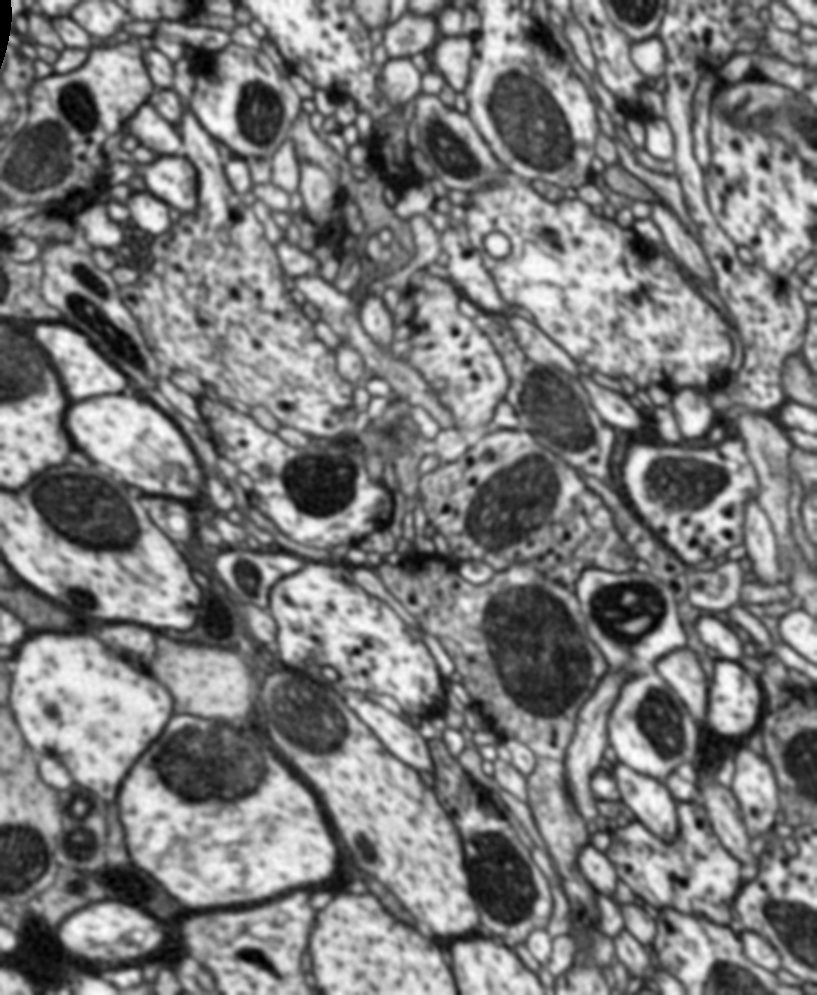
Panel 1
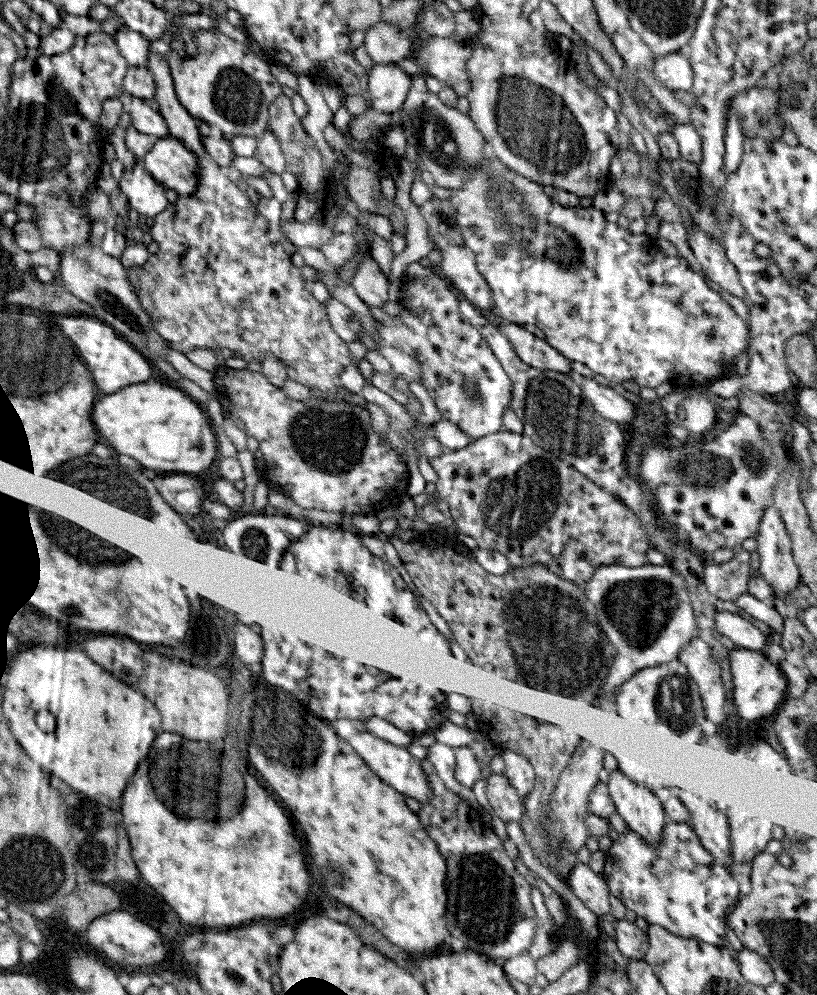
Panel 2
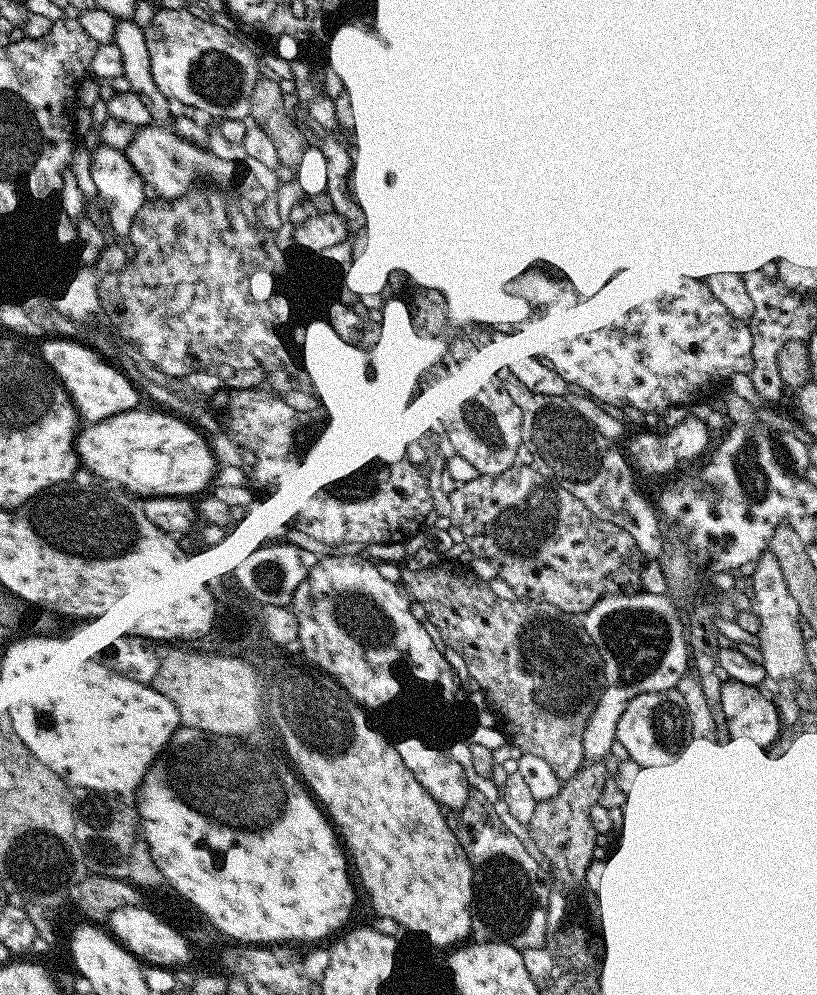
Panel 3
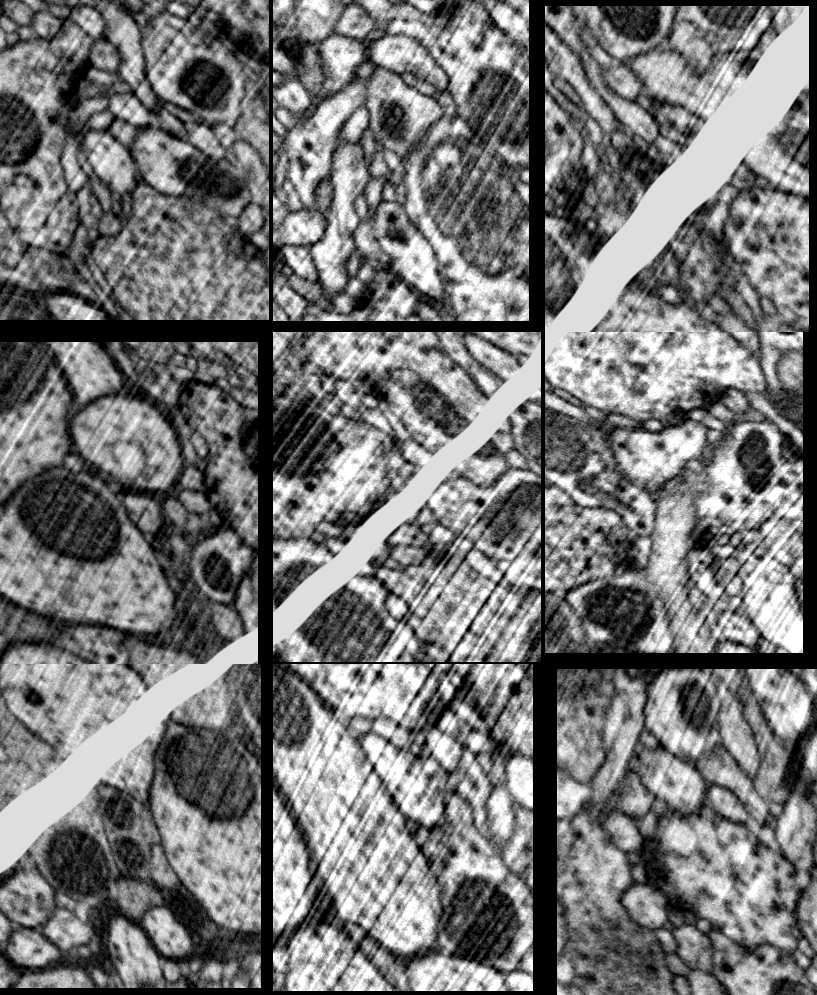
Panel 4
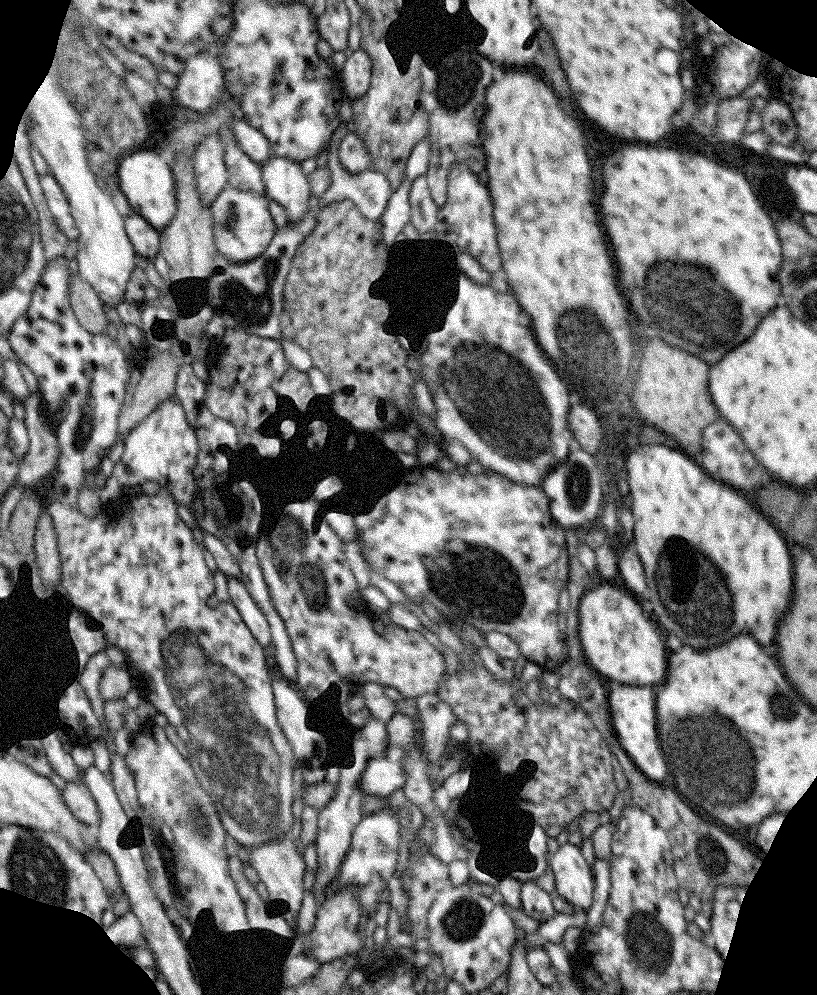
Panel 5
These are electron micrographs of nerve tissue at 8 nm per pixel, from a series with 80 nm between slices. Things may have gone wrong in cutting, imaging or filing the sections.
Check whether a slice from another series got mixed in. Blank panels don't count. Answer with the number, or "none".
none

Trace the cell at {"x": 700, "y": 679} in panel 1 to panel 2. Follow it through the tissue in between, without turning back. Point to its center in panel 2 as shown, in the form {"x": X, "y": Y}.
{"x": 697, "y": 657}

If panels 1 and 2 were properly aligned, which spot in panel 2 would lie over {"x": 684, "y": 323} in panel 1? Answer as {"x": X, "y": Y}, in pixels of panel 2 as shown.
{"x": 694, "y": 314}

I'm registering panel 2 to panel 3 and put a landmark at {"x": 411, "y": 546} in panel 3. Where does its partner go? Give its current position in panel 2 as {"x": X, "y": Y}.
{"x": 399, "y": 517}

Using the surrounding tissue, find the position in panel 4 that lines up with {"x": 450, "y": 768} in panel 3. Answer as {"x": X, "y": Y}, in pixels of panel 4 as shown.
{"x": 421, "y": 773}

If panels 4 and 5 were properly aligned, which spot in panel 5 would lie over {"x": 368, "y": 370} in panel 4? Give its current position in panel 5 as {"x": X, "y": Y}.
{"x": 367, "y": 630}

